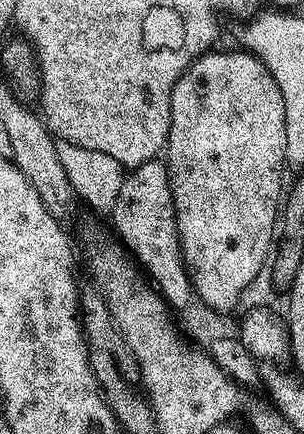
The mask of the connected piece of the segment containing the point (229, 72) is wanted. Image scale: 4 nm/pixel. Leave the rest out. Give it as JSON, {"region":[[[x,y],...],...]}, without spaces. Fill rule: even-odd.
{"region":[[[212,49],[206,55],[200,55],[173,85],[171,128],[167,134],[165,148],[167,176],[171,182],[171,196],[175,202],[175,224],[179,230],[179,247],[183,251],[183,264],[187,267],[187,274],[191,276],[191,283],[195,286],[195,294],[198,299],[205,301],[205,305],[211,310],[220,313],[225,313],[231,303],[235,302],[235,299],[248,294],[252,290],[250,288],[251,282],[262,271],[264,274],[265,264],[273,251],[273,240],[277,235],[277,220],[281,215],[281,196],[285,191],[285,179],[283,183],[283,171],[285,172],[285,101],[281,101],[281,89],[277,89],[277,81],[273,81],[269,69],[265,69],[265,65],[257,56],[246,49],[234,50]]]}

